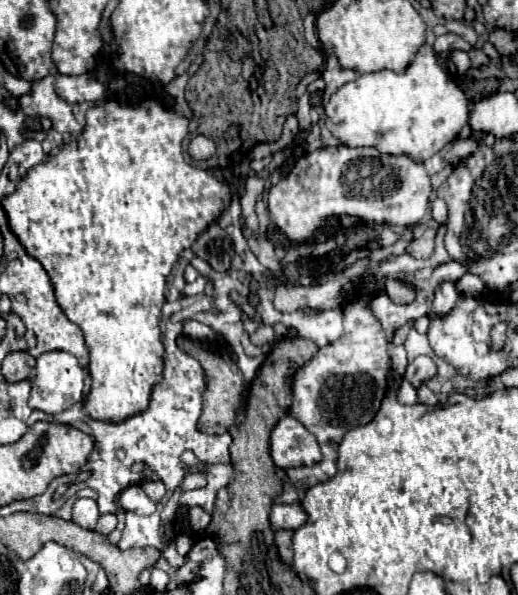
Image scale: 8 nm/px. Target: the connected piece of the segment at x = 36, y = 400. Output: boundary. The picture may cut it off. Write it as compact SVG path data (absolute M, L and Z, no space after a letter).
M45 352L37 358L35 378L31 380L31 396L29 406L33 410L41 410L47 414L57 414L73 404L83 400L83 386L85 386L85 370L79 366L77 358L69 352Z

